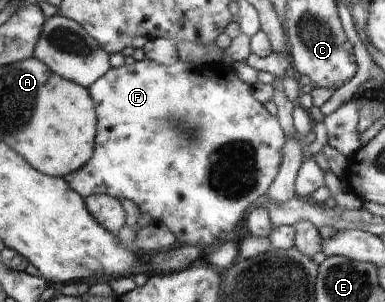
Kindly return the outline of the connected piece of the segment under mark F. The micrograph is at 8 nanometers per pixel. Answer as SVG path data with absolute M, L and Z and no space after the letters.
M145 58L132 63L132 65L125 64L118 69L112 68L112 71L107 73L108 75L104 75L104 79L100 79L89 88L89 91L92 91L91 99L96 99L96 107L100 107L100 139L95 141L96 159L92 159L92 163L88 163L88 167L84 167L84 171L76 171L74 174L66 175L63 179L84 199L89 195L99 194L114 196L117 199L129 199L141 213L148 213L153 221L162 221L180 244L184 243L190 247L192 245L200 246L205 254L229 238L238 235L247 213L264 199L271 184L278 177L282 145L287 144L286 133L283 132L279 119L270 115L262 107L262 103L258 103L252 97L252 87L248 83L242 83L234 75L232 68L220 62L197 66L180 60L173 65L164 66Z

